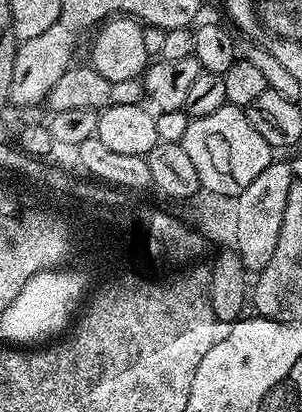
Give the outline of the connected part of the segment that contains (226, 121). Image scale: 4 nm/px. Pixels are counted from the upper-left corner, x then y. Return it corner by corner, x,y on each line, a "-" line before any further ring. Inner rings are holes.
229,105
216,109
216,113
208,113
208,117
191,119
188,129
184,129
181,145
192,165
196,165
202,187
212,193
237,197
272,161
272,148
252,129
245,110

